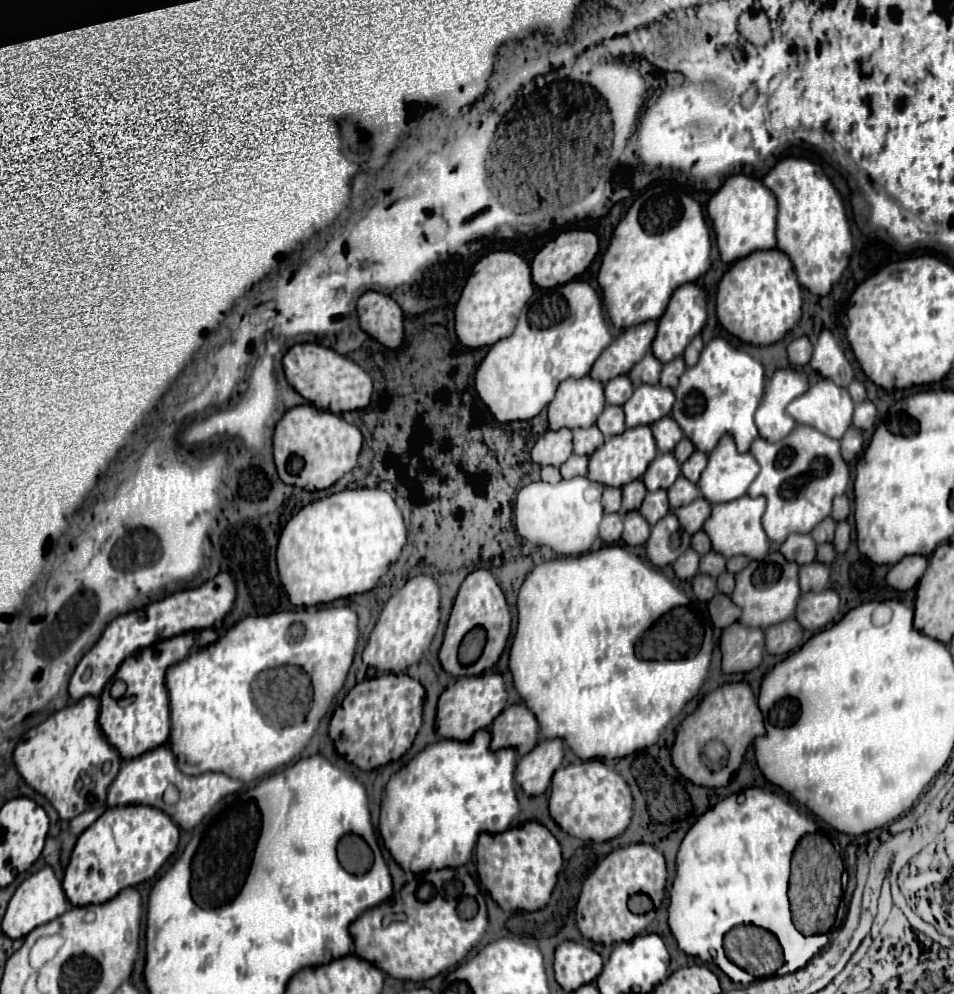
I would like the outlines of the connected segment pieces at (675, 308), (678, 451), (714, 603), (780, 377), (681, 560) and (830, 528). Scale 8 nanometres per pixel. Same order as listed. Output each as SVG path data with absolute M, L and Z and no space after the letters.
M683 284L675 290L675 294L669 300L669 306L665 314L659 318L659 330L653 342L653 354L665 364L675 360L683 354L685 346L691 342L693 336L697 336L706 324L707 306L705 306L705 292L697 284Z
M683 438L683 440L679 442L679 446L675 446L675 450L673 450L673 454L675 454L675 458L677 458L679 464L683 464L693 452L695 452L695 446L693 446L687 438Z
M715 594L709 604L709 616L711 616L711 622L717 626L717 628L727 628L731 626L733 622L739 620L739 608L731 602L729 596L725 594Z
M777 370L773 374L773 378L765 386L763 402L755 412L755 424L763 440L779 442L795 428L795 420L785 414L785 408L807 388L809 378L805 376L805 372Z
M689 548L685 554L681 554L681 556L675 560L673 570L675 570L675 574L677 574L677 578L679 578L681 582L693 580L693 576L695 576L697 570L699 570L699 554Z
M825 518L825 520L819 522L819 526L815 526L815 530L811 532L811 536L815 538L817 544L831 542L831 540L833 540L833 534L835 534L835 520L833 520L833 518Z

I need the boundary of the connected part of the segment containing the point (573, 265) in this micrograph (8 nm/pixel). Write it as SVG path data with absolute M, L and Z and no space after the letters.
M569 230L569 232L565 232L565 234L557 236L553 242L549 242L533 258L533 264L531 264L533 282L539 288L563 286L563 282L571 282L575 276L585 272L585 268L593 262L597 250L599 250L599 242L597 242L597 236L593 232L589 232L589 230Z

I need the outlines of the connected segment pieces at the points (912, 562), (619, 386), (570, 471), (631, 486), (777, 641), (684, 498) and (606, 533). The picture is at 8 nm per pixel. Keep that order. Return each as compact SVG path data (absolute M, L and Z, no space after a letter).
M907 556L899 564L891 566L887 572L887 584L895 590L909 590L913 588L927 568L927 558L923 556Z
M619 376L619 378L613 378L611 382L605 384L607 404L621 406L623 402L627 402L627 398L631 398L631 394L633 394L633 384L631 384L629 376Z
M571 454L571 458L561 466L563 478L575 478L575 476L587 476L587 456Z
M635 480L635 482L629 482L627 486L623 486L623 504L621 504L619 514L625 518L627 512L639 510L645 494L647 494L647 490L645 490L641 480Z
M789 618L787 622L769 626L765 630L765 646L767 652L773 656L781 656L797 650L801 648L801 642L803 642L803 628L795 618Z
M679 476L675 480L675 486L669 488L669 504L671 504L671 510L673 508L679 508L679 506L685 506L685 504L693 502L699 496L701 496L699 488L693 482L689 482L687 478Z
M605 514L599 526L599 536L605 544L615 544L621 540L623 532L623 520L619 514Z

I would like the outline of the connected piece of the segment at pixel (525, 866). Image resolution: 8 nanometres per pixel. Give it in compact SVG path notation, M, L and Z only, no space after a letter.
M525 822L501 834L481 834L477 840L477 872L479 880L489 890L491 898L505 910L507 904L515 910L539 910L547 904L557 874L563 866L561 846L557 838L539 822Z

